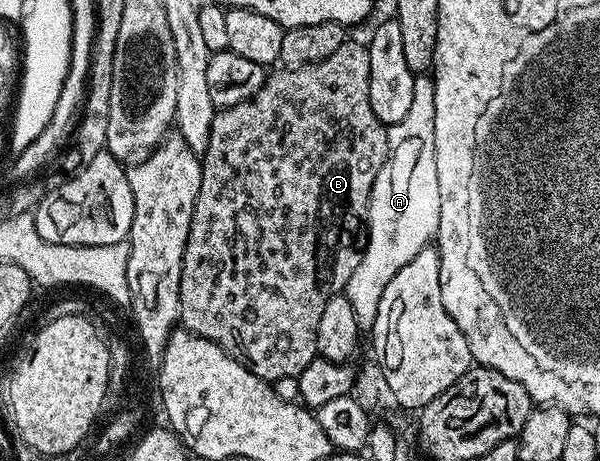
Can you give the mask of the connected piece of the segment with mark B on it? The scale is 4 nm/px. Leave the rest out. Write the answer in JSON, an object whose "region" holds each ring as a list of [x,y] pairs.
{"region":[[[346,39],[339,51],[331,51],[321,61],[311,65],[300,65],[297,69],[278,68],[278,73],[270,72],[263,87],[251,99],[235,103],[226,109],[218,108],[211,123],[211,139],[201,157],[201,182],[199,199],[195,199],[195,211],[191,215],[191,231],[187,235],[187,247],[183,251],[183,271],[179,279],[180,324],[203,339],[211,339],[223,351],[227,351],[239,363],[243,363],[264,381],[275,382],[288,377],[298,377],[318,356],[317,332],[323,307],[336,295],[345,292],[347,279],[359,267],[365,245],[369,242],[369,200],[375,179],[389,158],[388,128],[371,111],[369,80],[371,79],[371,59],[368,48],[353,39]]]}

